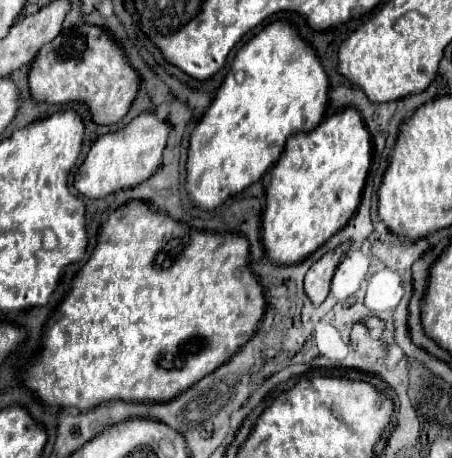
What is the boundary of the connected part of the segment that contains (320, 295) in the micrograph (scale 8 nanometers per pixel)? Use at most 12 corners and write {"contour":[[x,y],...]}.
{"contour":[[352,242],[326,252],[306,274],[304,290],[318,306]]}

